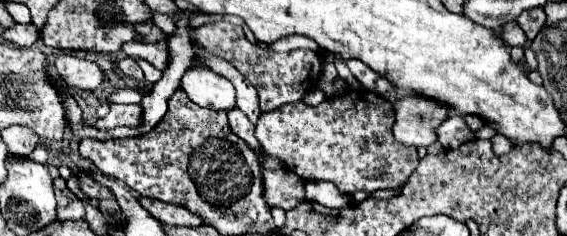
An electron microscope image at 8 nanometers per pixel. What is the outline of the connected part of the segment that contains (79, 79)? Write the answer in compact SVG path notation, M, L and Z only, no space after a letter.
M64 54L64 56L58 56L58 60L54 62L54 68L72 88L96 90L100 84L104 84L104 72L92 60Z

